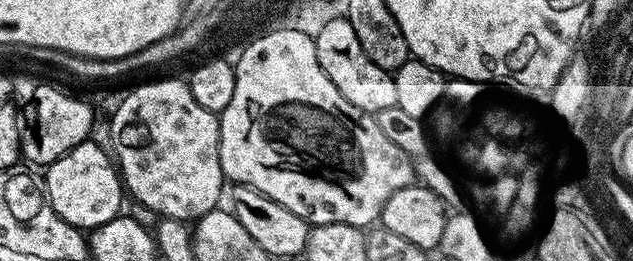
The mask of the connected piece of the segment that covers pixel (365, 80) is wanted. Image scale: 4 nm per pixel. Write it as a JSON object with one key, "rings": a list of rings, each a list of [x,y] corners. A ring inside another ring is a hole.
{"rings":[[[341,17],[322,25],[315,32],[314,38],[318,49],[318,65],[322,65],[326,77],[334,81],[338,93],[342,93],[350,105],[369,113],[396,105],[392,75],[374,65],[374,61],[362,53],[362,45],[358,45],[358,33],[354,33],[354,25],[350,25],[348,18]]]}

